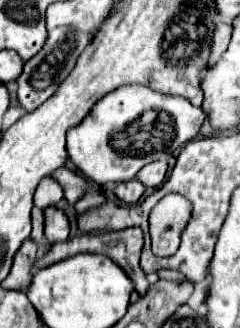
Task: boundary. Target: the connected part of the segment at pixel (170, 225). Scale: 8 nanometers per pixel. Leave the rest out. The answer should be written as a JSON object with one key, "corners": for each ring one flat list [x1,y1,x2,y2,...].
{"corners":[[180,194,164,196,150,214,152,252,156,256,172,256,180,246,180,232,190,218,192,206]]}

